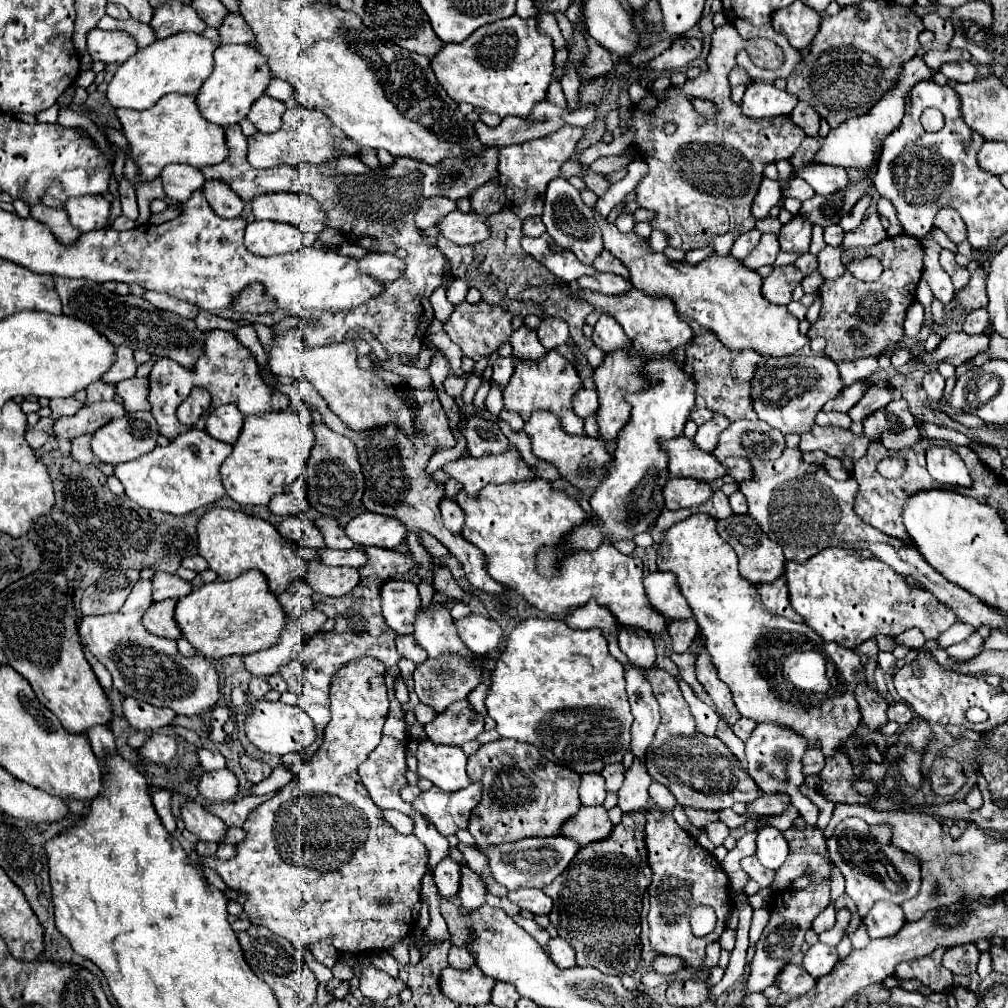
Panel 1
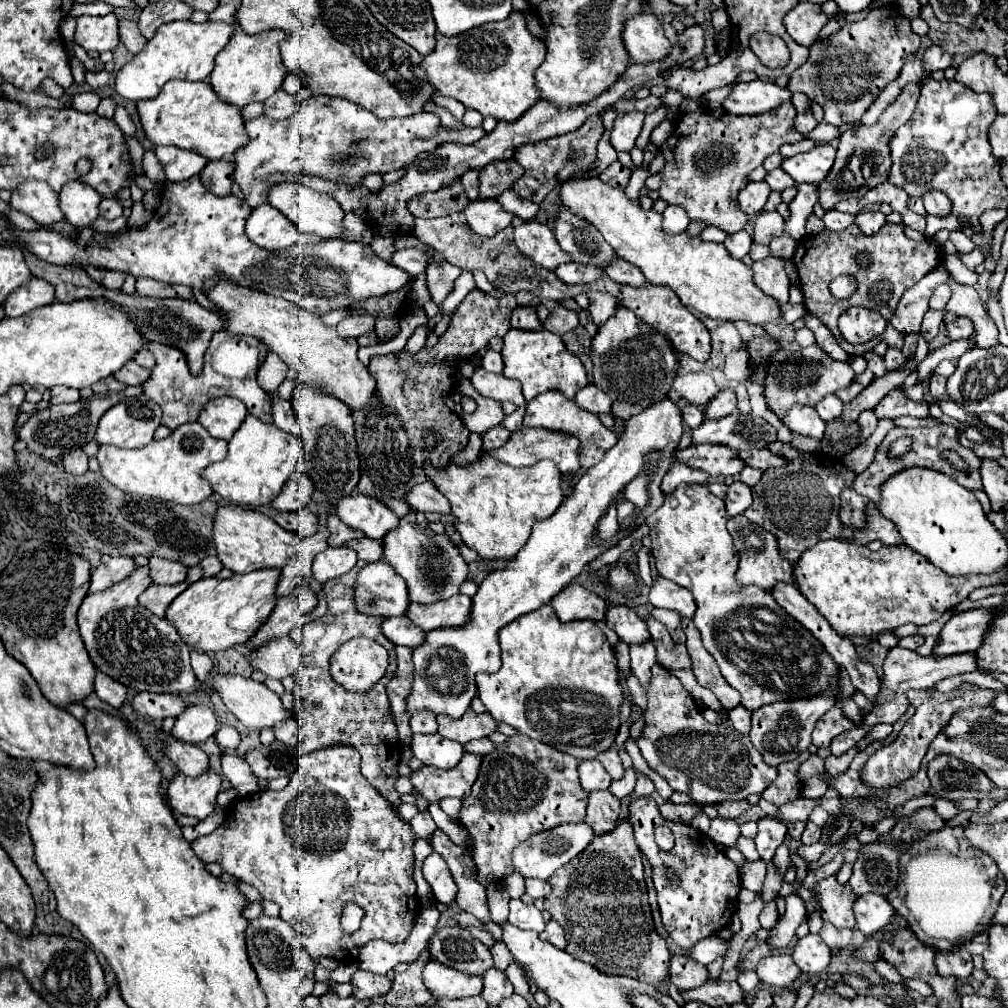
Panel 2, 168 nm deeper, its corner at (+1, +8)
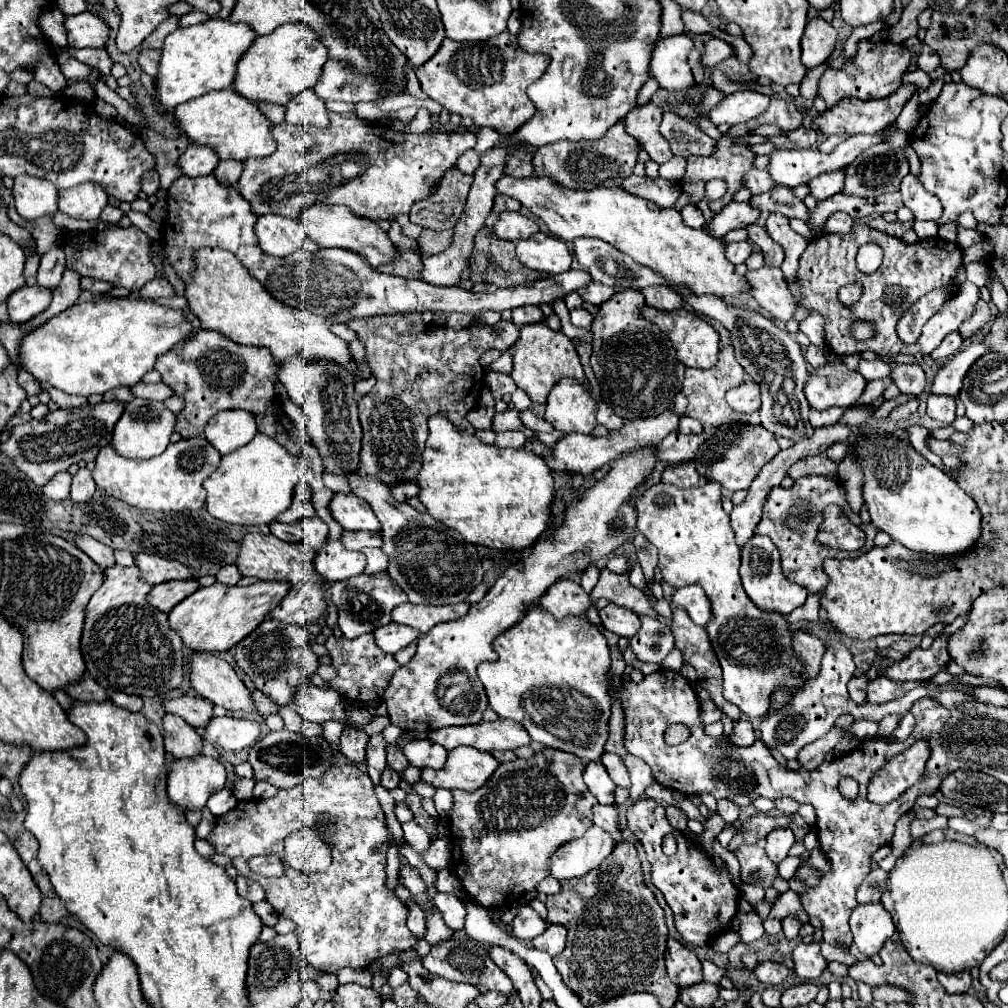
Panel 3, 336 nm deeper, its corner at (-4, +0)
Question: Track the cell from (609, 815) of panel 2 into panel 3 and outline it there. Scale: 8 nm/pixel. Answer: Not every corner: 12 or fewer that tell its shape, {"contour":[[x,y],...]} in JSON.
{"contour":[[595,804],[593,822],[607,832],[617,830],[617,810]]}

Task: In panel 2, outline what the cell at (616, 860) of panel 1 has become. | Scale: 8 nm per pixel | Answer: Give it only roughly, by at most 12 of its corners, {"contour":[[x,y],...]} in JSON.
{"contour":[[628,818],[548,878],[568,954],[664,992]]}

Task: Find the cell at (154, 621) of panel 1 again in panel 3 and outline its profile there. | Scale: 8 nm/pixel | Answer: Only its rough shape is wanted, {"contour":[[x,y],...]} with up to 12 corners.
{"contour":[[195,578],[161,582],[151,588],[147,602],[161,612],[199,588]]}

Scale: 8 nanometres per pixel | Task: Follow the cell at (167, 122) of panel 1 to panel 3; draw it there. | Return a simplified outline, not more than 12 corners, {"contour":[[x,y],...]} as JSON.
{"contour":[[235,90],[173,110],[183,132],[221,160],[277,150],[273,124]]}

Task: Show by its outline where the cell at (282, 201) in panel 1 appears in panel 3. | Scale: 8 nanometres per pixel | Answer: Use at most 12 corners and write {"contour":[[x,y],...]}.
{"contour":[[311,206],[299,220],[321,248],[357,252],[371,268],[399,248],[347,206]]}

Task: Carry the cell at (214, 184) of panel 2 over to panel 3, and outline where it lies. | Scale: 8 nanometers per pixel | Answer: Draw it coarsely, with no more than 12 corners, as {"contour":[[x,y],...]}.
{"contour":[[221,160],[213,174],[233,186],[243,172],[243,162]]}

